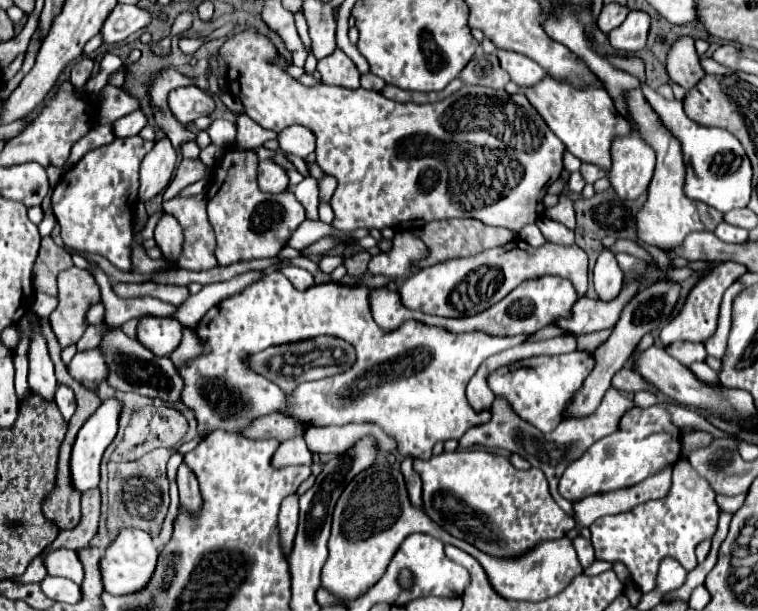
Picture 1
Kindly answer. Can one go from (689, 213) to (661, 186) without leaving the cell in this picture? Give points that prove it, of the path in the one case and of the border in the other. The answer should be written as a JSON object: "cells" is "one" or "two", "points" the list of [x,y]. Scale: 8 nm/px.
{"cells":"one","points":[[674,201]]}

